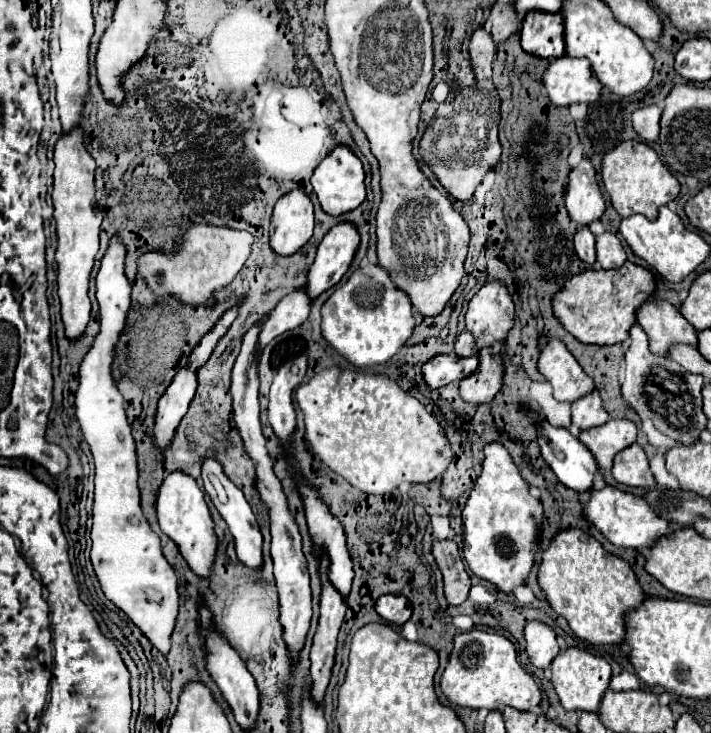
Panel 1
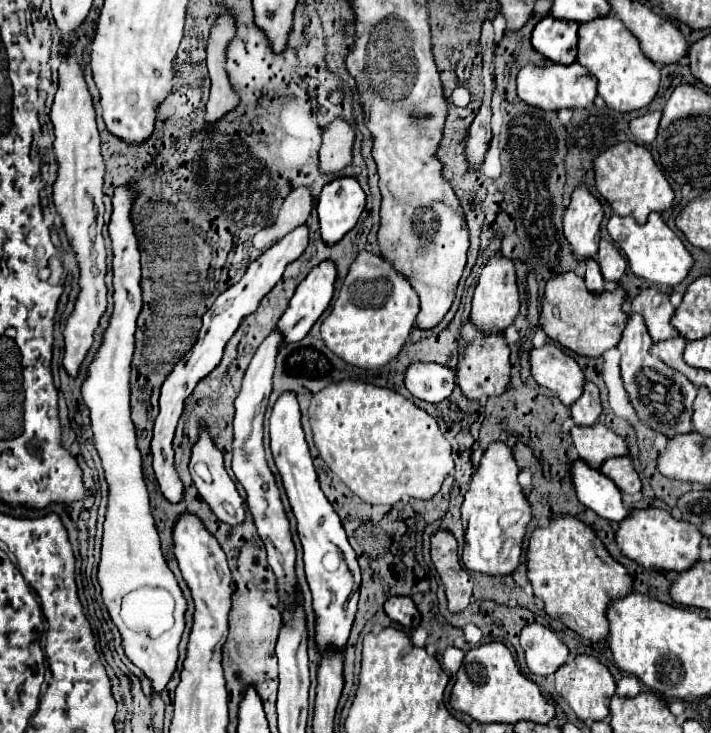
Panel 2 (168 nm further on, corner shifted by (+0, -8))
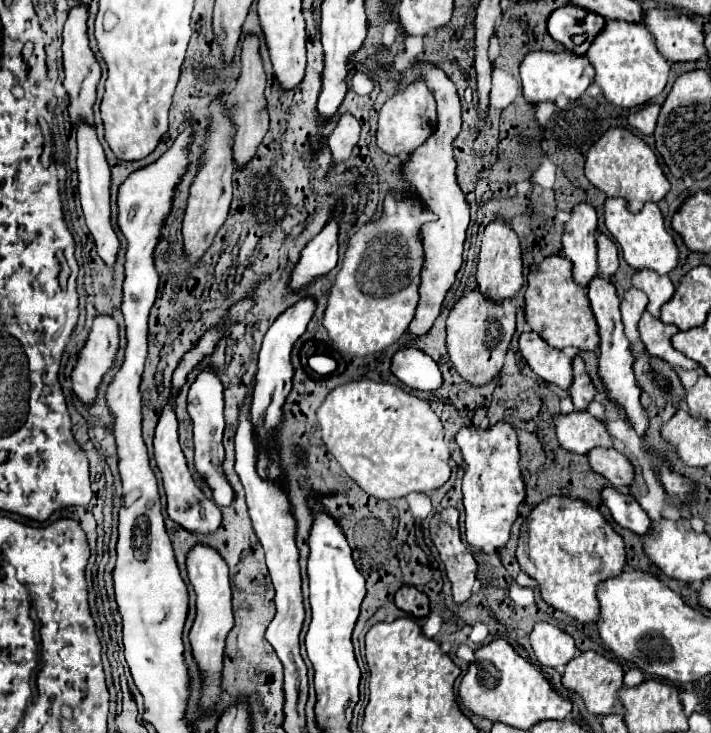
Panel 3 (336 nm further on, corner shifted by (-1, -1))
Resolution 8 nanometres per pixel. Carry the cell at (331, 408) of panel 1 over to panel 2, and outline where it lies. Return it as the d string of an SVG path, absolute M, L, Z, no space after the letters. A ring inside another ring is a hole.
M354 379L330 383L318 391L310 403L310 425L314 431L314 445L330 471L362 501L372 505L396 503L402 495L430 499L440 491L444 477L454 469L450 443L444 439L436 419L392 389L368 383L362 385L362 381Z

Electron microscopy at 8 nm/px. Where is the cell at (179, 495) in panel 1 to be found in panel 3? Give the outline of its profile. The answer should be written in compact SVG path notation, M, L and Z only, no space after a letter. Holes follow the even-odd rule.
M195 546L187 556L187 574L189 580L197 592L197 616L191 628L191 646L193 656L199 662L203 676L205 676L205 688L203 688L203 706L215 706L219 696L219 674L221 674L221 662L223 662L223 650L225 650L225 638L229 630L233 628L233 610L231 610L231 584L229 584L229 572L225 560L207 546Z

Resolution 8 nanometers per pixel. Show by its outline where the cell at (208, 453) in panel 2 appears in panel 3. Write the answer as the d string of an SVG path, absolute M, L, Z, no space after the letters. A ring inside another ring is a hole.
M213 366L203 368L195 382L189 388L189 416L193 420L193 434L195 434L195 468L197 472L207 480L207 484L213 488L213 500L219 506L227 506L233 500L233 488L229 486L221 462L223 462L223 428L225 428L225 416L223 416L223 384L219 380L219 374Z

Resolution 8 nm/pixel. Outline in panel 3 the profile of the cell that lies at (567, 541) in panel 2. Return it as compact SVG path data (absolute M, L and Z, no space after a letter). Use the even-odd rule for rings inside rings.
M551 496L539 502L519 534L517 560L523 572L537 580L543 600L579 622L593 622L599 614L595 588L601 580L617 576L625 568L623 538L611 528L605 516L569 496Z

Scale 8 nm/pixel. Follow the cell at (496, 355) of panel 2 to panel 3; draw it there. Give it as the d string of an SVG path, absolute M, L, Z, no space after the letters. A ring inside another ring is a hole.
M479 290L461 296L447 316L447 354L459 372L473 386L491 382L503 368L509 342L515 332L515 304L513 300L487 300Z

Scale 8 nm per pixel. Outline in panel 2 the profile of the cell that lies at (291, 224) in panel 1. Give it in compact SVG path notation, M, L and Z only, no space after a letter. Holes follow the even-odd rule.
M308 225L304 227L296 227L294 231L286 233L280 241L276 241L270 249L266 249L254 263L250 263L246 275L242 277L242 281L238 281L236 285L232 285L230 289L226 289L222 295L216 297L214 305L206 311L204 319L202 319L202 329L198 335L198 341L194 343L194 347L178 361L178 365L172 369L172 373L166 377L166 381L162 383L162 395L160 395L160 413L156 417L154 423L154 439L152 439L152 457L154 457L154 471L160 483L160 489L164 493L164 497L170 503L180 503L182 499L182 481L176 475L174 469L174 451L172 451L172 437L174 437L174 429L176 423L184 411L184 401L186 397L192 393L192 389L196 387L196 383L206 377L222 359L222 349L228 343L228 339L234 335L234 331L240 327L242 319L250 313L254 313L258 309L260 299L278 283L278 279L282 277L286 265L290 265L292 261L296 261L304 249L308 247Z

